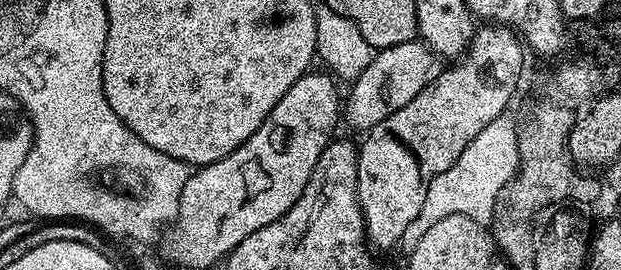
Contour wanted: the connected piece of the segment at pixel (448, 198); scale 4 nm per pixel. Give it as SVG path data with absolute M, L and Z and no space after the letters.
M508 112L501 113L487 127L483 127L479 140L465 150L465 156L452 169L443 171L427 187L427 199L423 199L423 211L411 219L411 227L403 231L400 248L411 251L428 229L447 215L467 215L482 223L492 219L492 208L496 195L516 175L519 152L516 151L516 123Z

